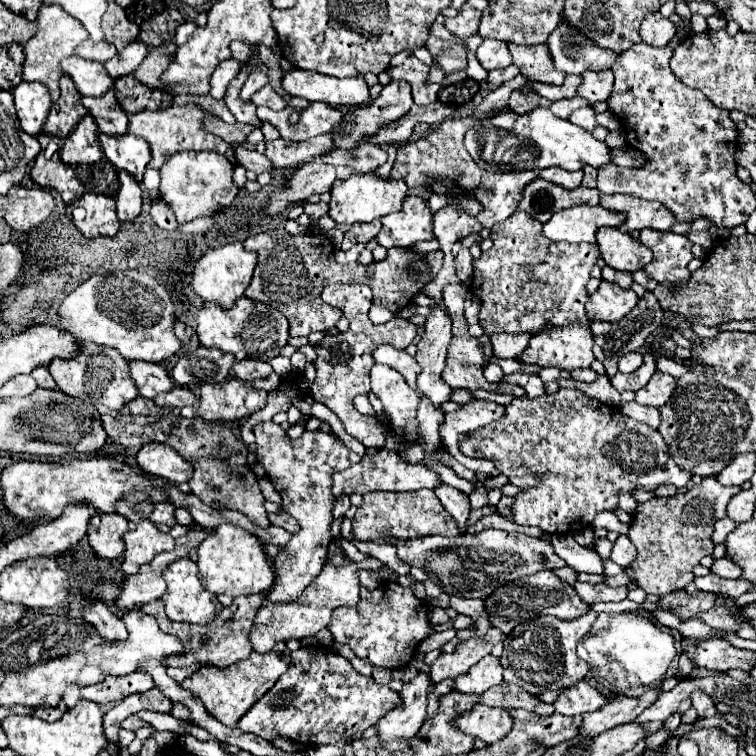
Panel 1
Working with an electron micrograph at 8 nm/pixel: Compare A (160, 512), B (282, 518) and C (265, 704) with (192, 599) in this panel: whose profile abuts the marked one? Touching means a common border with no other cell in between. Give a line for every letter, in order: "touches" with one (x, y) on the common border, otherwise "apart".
A: apart
B: apart
C: apart

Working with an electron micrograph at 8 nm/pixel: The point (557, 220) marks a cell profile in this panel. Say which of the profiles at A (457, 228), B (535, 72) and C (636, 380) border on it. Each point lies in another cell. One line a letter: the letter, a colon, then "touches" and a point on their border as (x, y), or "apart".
A: apart
B: apart
C: apart

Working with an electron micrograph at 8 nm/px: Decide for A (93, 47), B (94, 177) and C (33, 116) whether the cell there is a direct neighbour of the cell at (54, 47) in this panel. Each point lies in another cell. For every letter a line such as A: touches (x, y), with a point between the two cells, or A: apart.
A: touches (79, 44)
B: apart
C: touches (41, 83)

